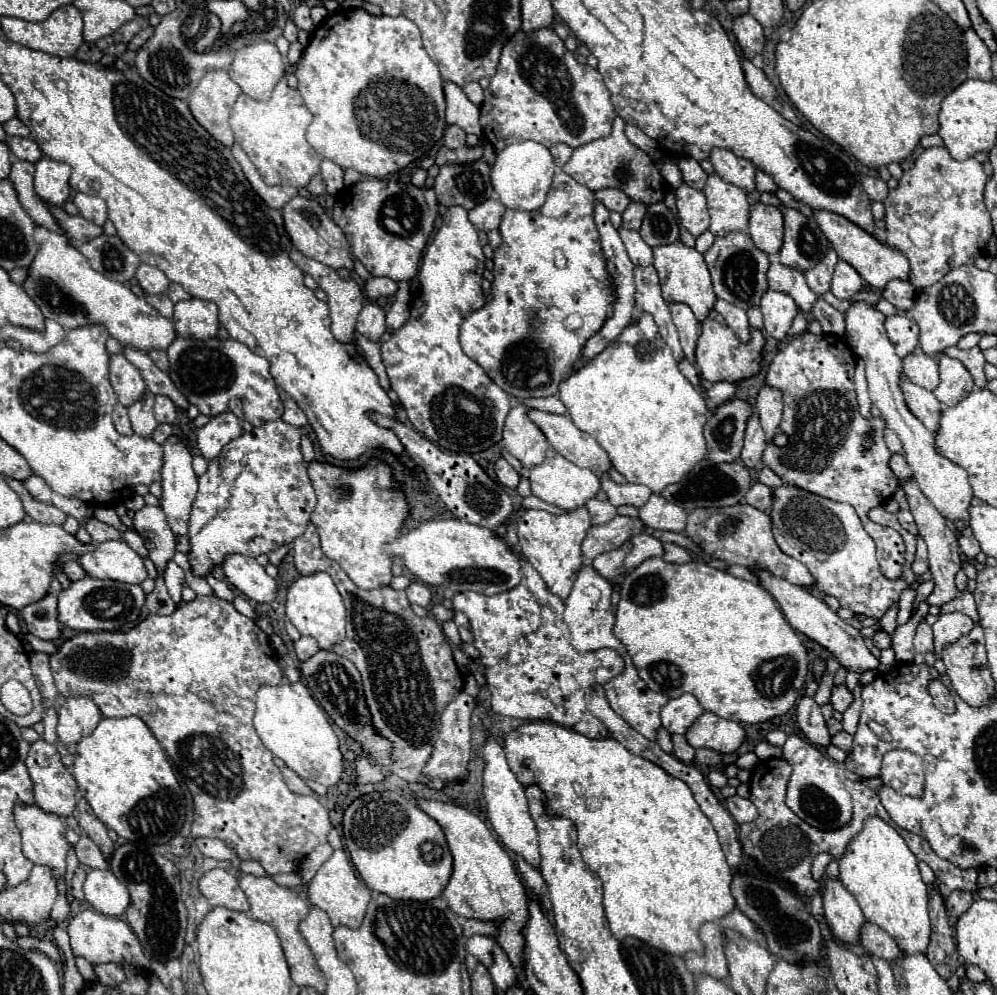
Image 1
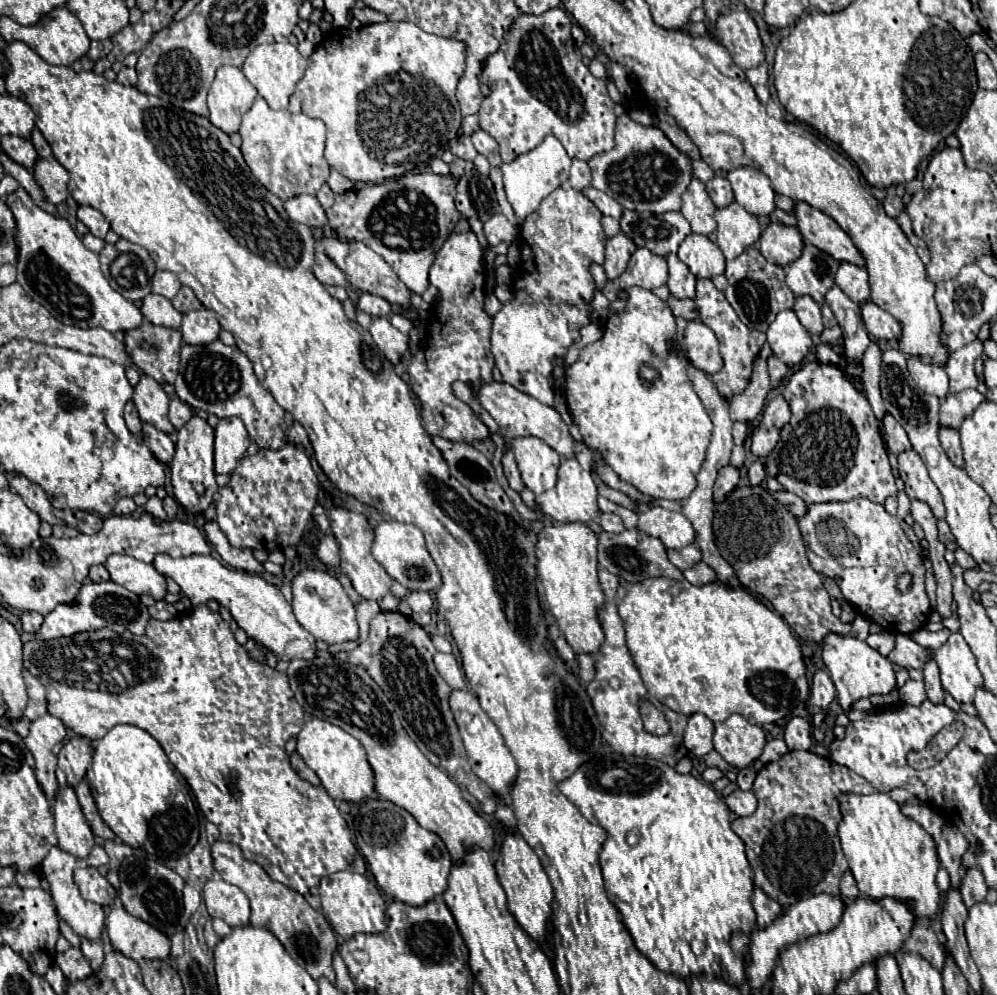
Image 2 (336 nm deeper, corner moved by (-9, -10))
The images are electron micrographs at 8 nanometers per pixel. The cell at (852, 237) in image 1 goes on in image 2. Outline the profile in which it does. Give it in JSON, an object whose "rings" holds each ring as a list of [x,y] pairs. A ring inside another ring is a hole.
{"rings":[[[796,203],[794,215],[798,219],[798,229],[802,237],[806,237],[806,241],[810,241],[814,247],[820,247],[820,251],[826,251],[836,261],[864,267],[862,253],[832,217],[810,207],[808,203]]]}

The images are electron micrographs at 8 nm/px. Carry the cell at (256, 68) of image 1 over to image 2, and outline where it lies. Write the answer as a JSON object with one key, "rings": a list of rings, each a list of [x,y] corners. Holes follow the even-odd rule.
{"rings":[[[270,43],[270,45],[258,45],[250,51],[248,59],[242,65],[244,77],[256,87],[258,95],[266,99],[270,109],[286,109],[288,99],[294,93],[298,81],[302,79],[306,71],[306,59],[298,53],[298,49],[290,43]]]}

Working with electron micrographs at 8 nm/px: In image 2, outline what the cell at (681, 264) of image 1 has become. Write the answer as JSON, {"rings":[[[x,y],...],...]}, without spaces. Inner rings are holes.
{"rings":[[[690,233],[678,249],[678,259],[688,265],[696,279],[712,279],[724,273],[724,255],[716,243],[704,235]]]}

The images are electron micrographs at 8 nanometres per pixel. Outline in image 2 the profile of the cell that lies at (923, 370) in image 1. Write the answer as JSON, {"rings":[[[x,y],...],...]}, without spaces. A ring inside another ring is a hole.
{"rings":[[[908,357],[908,371],[914,379],[914,383],[928,395],[936,395],[944,399],[948,395],[948,375],[944,367],[922,363],[918,357]]]}

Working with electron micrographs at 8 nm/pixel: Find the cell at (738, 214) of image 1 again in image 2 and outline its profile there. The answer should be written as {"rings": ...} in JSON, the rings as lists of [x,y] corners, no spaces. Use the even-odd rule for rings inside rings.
{"rings":[[[732,201],[728,207],[718,209],[718,247],[726,259],[734,259],[744,253],[744,249],[760,239],[760,223],[756,215],[748,213],[742,205]]]}

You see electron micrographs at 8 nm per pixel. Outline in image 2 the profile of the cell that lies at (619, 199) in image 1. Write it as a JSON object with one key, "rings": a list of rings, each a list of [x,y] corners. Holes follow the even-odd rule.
{"rings":[[[590,187],[590,189],[584,189],[584,195],[588,195],[588,199],[590,199],[604,215],[610,215],[610,217],[614,217],[614,219],[620,219],[620,217],[622,217],[624,207],[622,207],[616,199],[608,197],[606,193]]]}

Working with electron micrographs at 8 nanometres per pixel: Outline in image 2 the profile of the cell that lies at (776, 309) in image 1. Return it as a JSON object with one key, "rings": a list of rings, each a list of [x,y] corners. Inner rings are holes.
{"rings":[[[792,309],[780,311],[776,319],[770,323],[766,335],[772,347],[772,353],[788,367],[798,365],[808,353],[808,349],[812,347],[810,333],[800,325]]]}

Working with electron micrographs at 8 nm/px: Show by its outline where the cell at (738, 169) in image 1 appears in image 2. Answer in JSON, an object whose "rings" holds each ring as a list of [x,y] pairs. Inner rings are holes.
{"rings":[[[752,167],[730,169],[726,179],[732,185],[736,201],[752,215],[770,215],[774,211],[774,189],[770,179]]]}

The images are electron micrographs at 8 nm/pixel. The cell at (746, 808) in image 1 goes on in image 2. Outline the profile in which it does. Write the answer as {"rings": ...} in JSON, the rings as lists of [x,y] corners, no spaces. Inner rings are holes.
{"rings":[[[736,789],[732,795],[726,797],[726,805],[738,817],[748,817],[748,815],[752,815],[756,811],[756,797],[754,797],[752,791],[740,791],[740,789]]]}

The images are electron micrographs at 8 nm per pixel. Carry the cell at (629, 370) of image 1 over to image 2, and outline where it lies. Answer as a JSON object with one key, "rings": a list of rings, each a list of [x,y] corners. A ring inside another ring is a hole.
{"rings":[[[632,287],[628,291],[624,315],[610,315],[602,339],[582,347],[578,361],[566,371],[566,401],[584,443],[596,447],[622,481],[656,499],[684,499],[694,491],[696,473],[704,463],[712,435],[710,415],[694,393],[686,375],[684,357],[674,343],[676,323],[670,307],[652,291]],[[642,367],[654,367],[658,375],[646,381],[642,377]]]}

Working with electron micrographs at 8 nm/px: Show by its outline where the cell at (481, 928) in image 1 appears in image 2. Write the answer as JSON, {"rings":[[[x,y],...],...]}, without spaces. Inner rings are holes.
{"rings":[[[506,835],[498,861],[496,861],[496,875],[500,885],[506,891],[508,897],[508,909],[514,915],[516,923],[526,931],[526,935],[542,945],[546,941],[546,925],[552,915],[552,899],[554,889],[550,885],[550,879],[536,857],[536,853],[528,847],[528,843],[520,835]]]}

